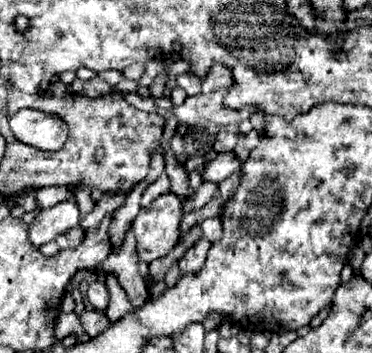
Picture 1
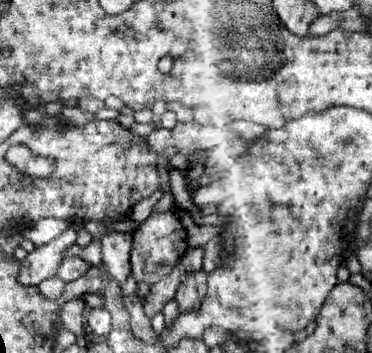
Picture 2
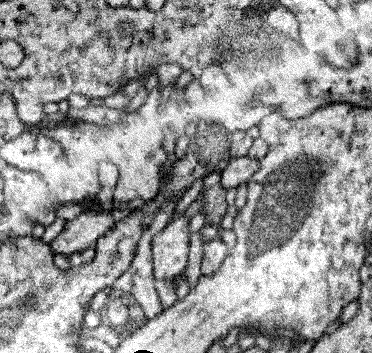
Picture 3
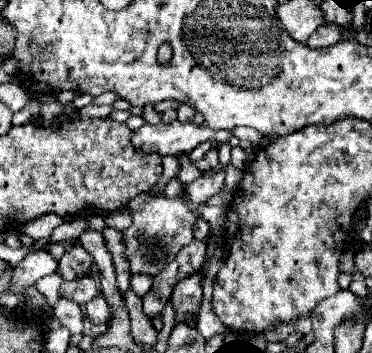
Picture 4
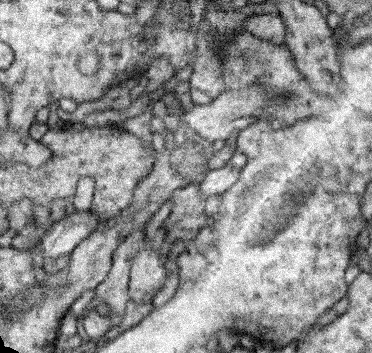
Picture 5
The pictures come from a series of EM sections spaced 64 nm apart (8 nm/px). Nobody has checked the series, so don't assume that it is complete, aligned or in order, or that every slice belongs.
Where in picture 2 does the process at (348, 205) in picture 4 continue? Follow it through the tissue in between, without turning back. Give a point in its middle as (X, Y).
(300, 190)

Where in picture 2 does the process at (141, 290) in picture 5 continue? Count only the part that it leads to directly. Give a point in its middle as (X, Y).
(157, 245)

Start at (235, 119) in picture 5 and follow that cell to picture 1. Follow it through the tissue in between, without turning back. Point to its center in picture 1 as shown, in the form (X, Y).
(203, 108)

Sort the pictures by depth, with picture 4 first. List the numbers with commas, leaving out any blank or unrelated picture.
4, 2, 1, 3, 5

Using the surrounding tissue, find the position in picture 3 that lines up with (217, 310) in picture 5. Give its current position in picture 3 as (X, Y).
(234, 313)

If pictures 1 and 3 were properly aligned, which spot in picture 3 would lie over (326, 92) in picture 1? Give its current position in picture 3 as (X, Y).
(331, 95)

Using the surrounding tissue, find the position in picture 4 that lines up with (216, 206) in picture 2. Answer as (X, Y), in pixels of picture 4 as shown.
(213, 200)

